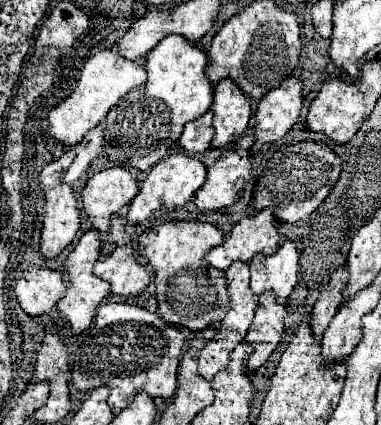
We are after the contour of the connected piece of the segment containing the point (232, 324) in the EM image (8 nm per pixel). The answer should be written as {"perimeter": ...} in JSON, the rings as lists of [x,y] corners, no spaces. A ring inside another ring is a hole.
{"perimeter":[[[236,261],[232,263],[226,273],[226,285],[228,285],[228,295],[230,295],[230,311],[226,313],[226,317],[220,321],[220,329],[216,331],[214,339],[206,343],[206,347],[200,351],[200,361],[198,361],[198,373],[206,379],[206,381],[212,381],[214,375],[226,367],[228,363],[228,355],[230,351],[244,341],[246,333],[248,333],[248,327],[252,323],[252,317],[256,313],[256,305],[258,305],[258,297],[250,291],[248,283],[250,283],[250,269],[248,269],[248,263],[242,263],[242,261]]]}

